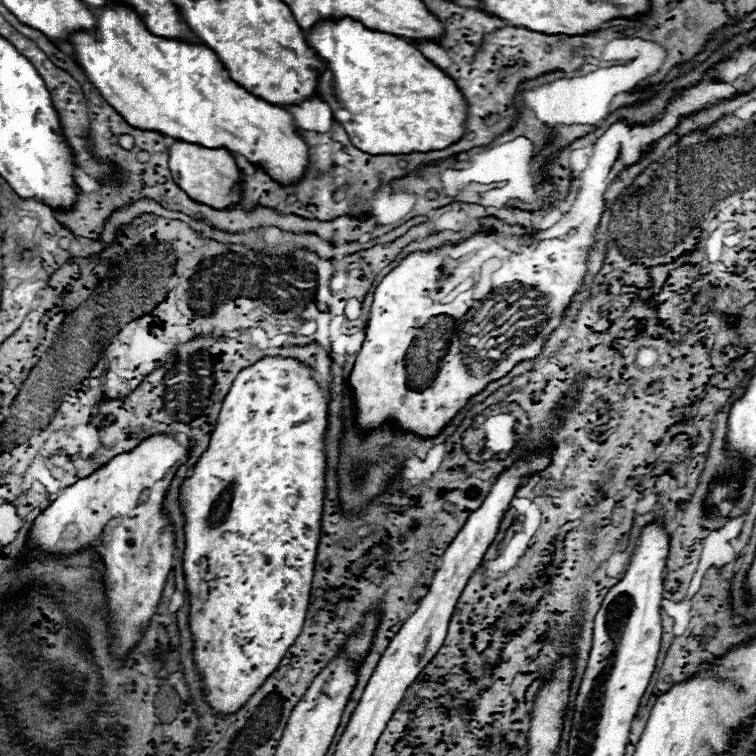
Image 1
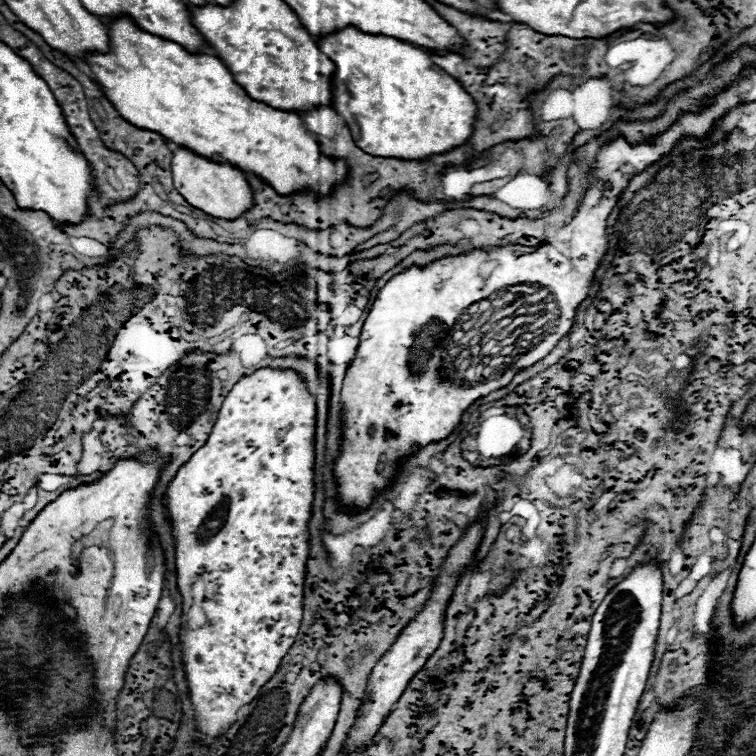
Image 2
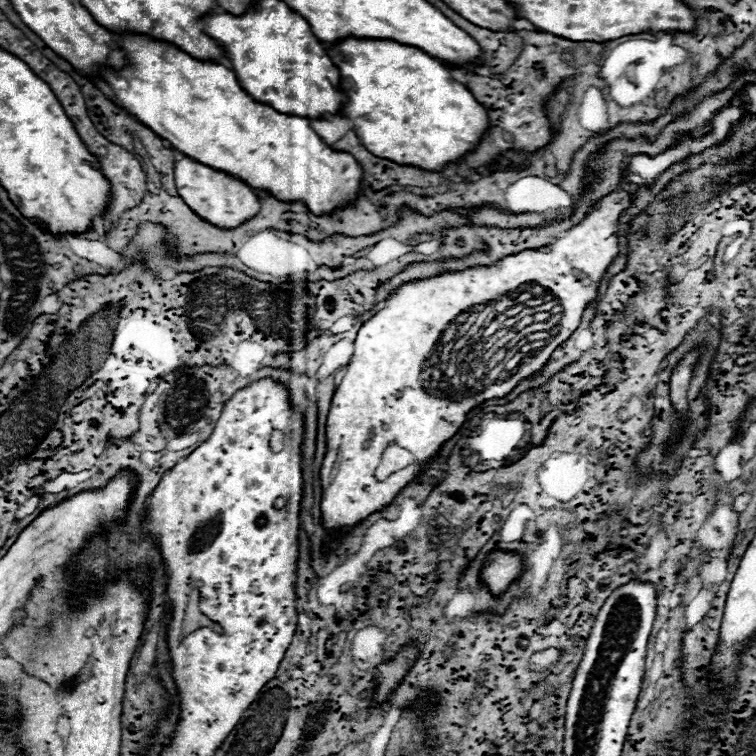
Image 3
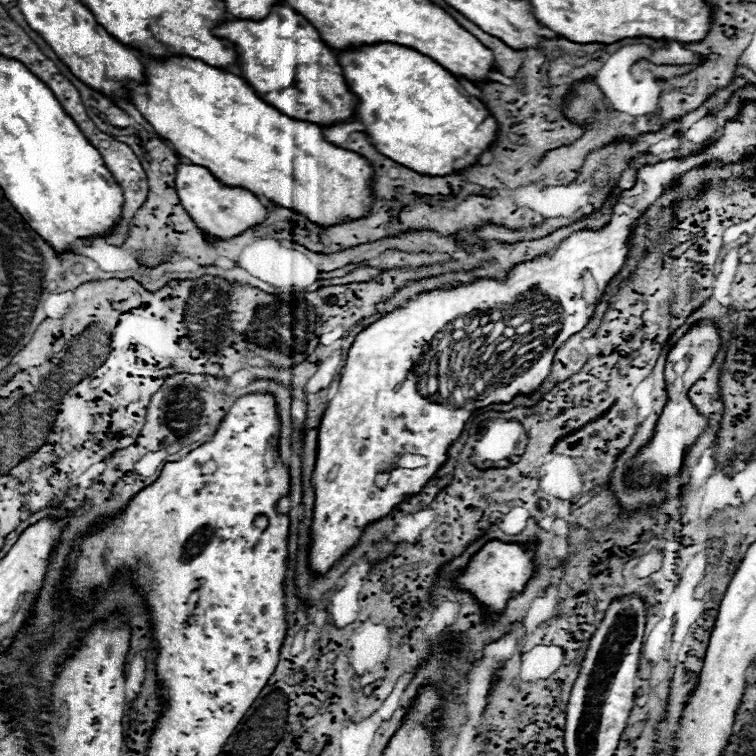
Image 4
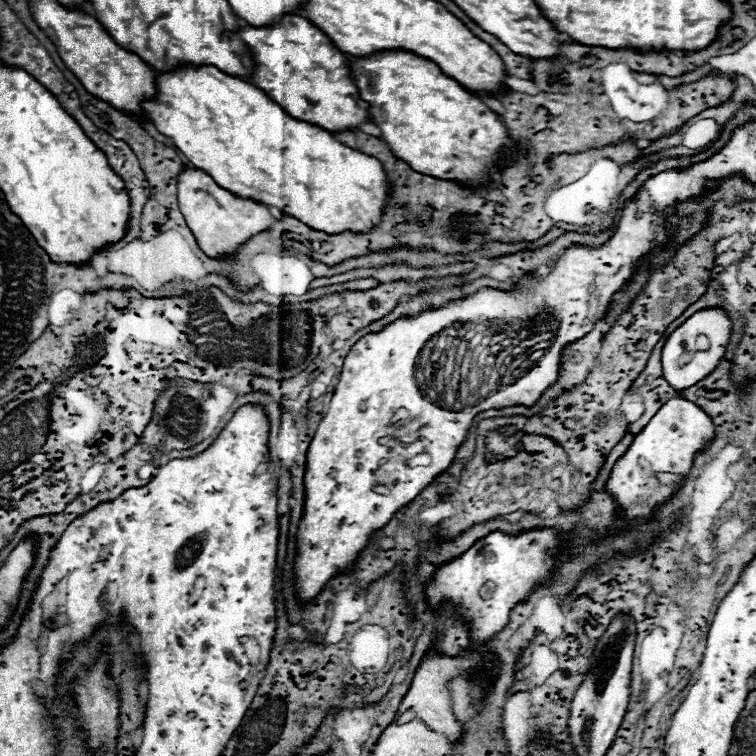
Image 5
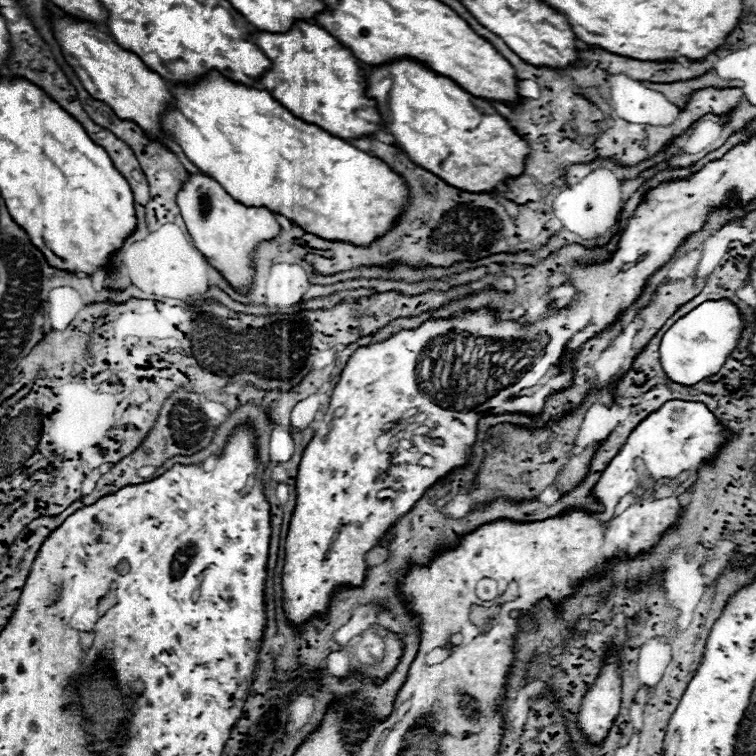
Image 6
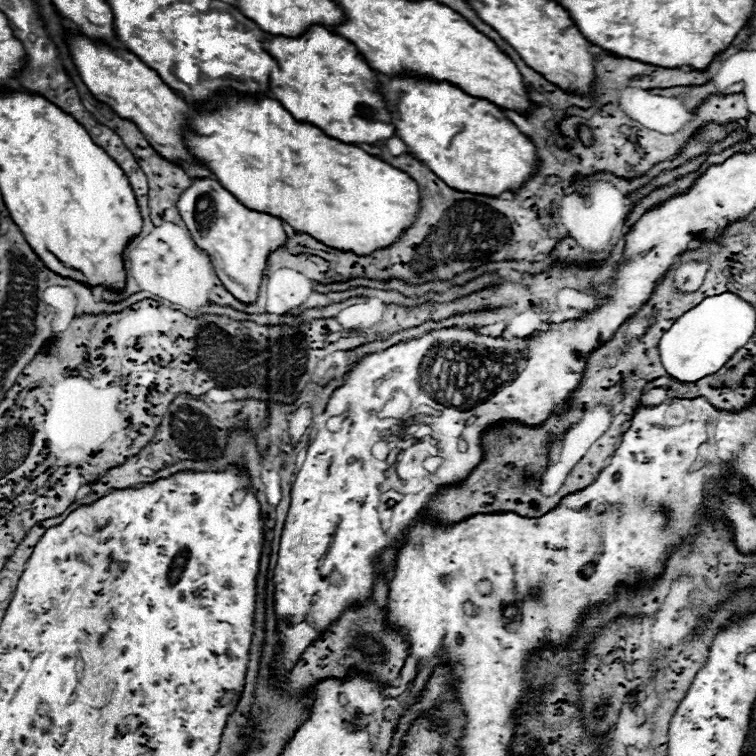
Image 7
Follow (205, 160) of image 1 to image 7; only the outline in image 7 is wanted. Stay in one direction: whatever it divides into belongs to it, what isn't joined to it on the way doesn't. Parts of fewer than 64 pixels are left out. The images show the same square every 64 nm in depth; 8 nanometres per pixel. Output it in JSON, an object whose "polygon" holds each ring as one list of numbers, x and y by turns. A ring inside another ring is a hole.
{"polygon":[[196,178,192,186,180,196,178,210,196,246,200,246,212,258,212,266,226,290,236,300,254,304,270,254,282,248,288,240,282,220,266,212,246,208,212,178]]}

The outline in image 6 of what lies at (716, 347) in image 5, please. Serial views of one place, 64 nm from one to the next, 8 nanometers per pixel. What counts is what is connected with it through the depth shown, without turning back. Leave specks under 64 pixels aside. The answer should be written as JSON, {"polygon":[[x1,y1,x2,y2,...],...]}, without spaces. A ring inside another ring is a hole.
{"polygon":[[728,298,702,302,676,324,672,324,662,336,658,352,666,376,678,384,696,384,716,374,738,346,744,328,746,322,740,308]]}

